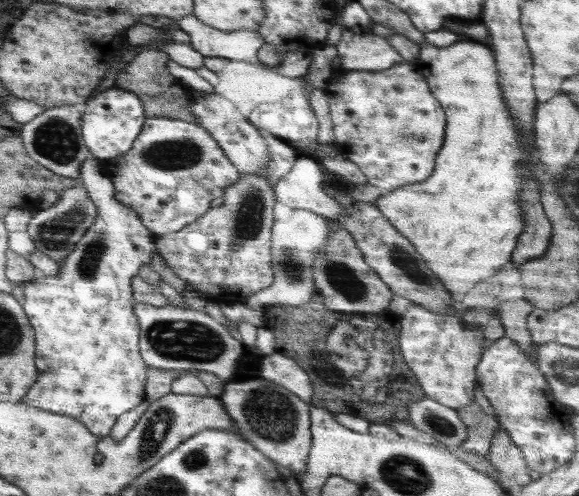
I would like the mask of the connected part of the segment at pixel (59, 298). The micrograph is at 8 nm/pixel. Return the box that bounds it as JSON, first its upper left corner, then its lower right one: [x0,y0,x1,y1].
[20,156,157,440]

